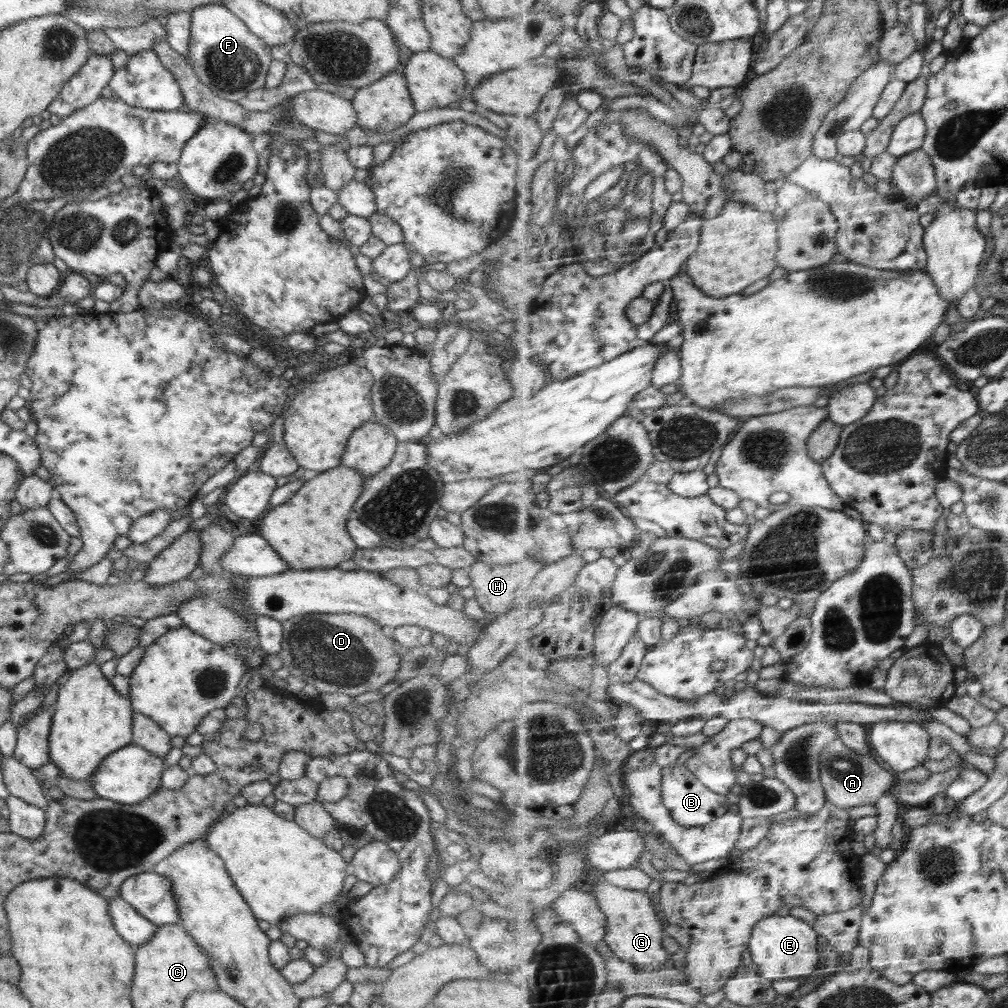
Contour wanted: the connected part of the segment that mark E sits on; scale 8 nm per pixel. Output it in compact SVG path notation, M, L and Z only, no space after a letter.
M784 912L770 916L756 925L750 951L754 964L761 968L762 974L768 980L774 981L820 973L820 947L823 947L822 936L814 925Z

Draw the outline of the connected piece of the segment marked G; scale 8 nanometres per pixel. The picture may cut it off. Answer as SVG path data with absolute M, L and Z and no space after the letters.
M590 872L585 881L590 886L593 882L598 882L594 895L598 897L600 909L608 916L605 941L620 960L630 962L644 971L660 970L672 965L672 955L664 947L666 927L659 919L659 912L654 907L652 898L644 890L628 890L615 886L607 882L603 873Z

